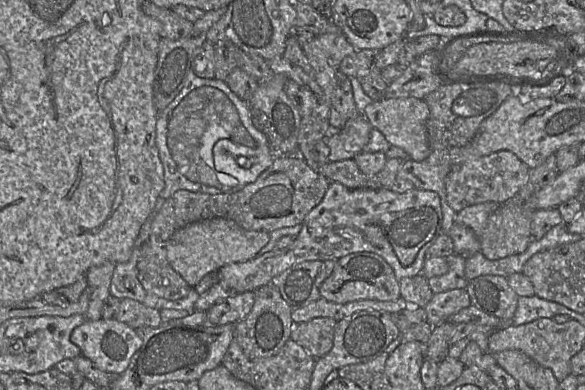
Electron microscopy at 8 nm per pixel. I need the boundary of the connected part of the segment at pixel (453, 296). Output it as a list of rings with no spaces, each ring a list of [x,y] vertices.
[[[456,288],[436,293],[424,307],[426,321],[436,326],[470,305],[470,298],[465,289]]]

